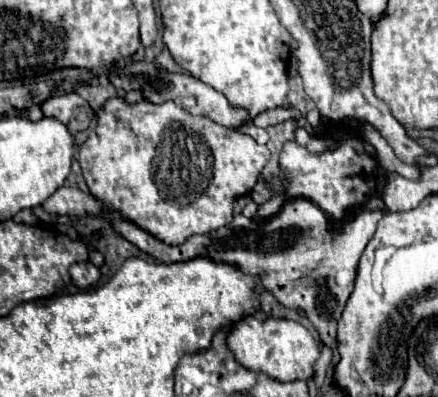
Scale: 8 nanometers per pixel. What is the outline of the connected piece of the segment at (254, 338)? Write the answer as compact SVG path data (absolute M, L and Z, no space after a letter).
M251 315L243 321L235 323L229 333L229 349L235 353L237 361L243 363L247 369L263 371L265 375L277 381L297 381L297 379L311 379L315 375L313 363L319 359L321 347L313 339L313 335L297 321L279 319L271 315Z

